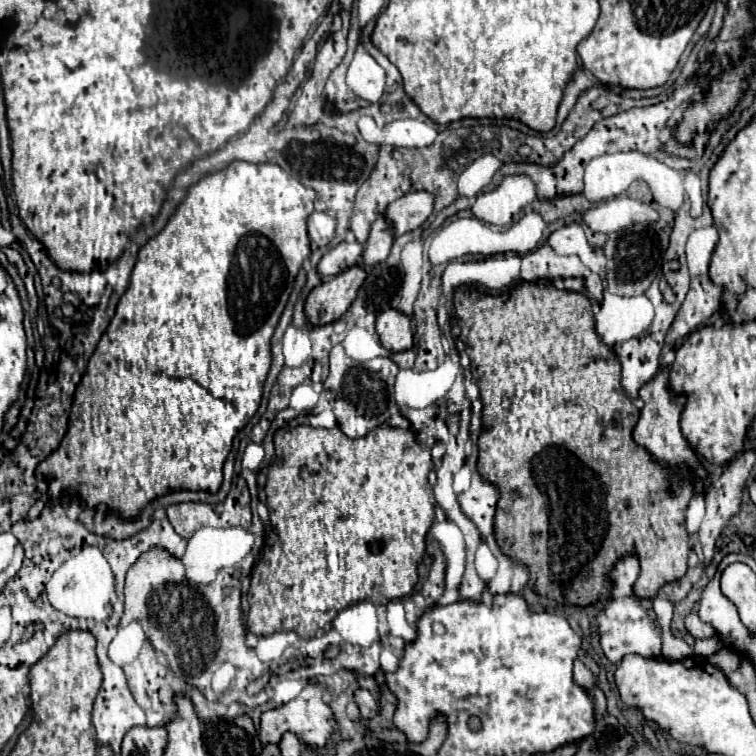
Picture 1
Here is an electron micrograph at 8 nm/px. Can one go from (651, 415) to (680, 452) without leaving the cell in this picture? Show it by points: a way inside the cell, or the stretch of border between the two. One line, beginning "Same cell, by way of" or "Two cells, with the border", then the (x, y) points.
Same cell, by way of (659, 422), (677, 440)

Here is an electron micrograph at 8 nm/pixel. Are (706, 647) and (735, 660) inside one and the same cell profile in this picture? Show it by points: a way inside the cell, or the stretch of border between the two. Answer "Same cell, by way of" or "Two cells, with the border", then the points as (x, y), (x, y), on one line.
Two cells, with the border (709, 658), (713, 654), (715, 654), (717, 650), (720, 650), (724, 647)

